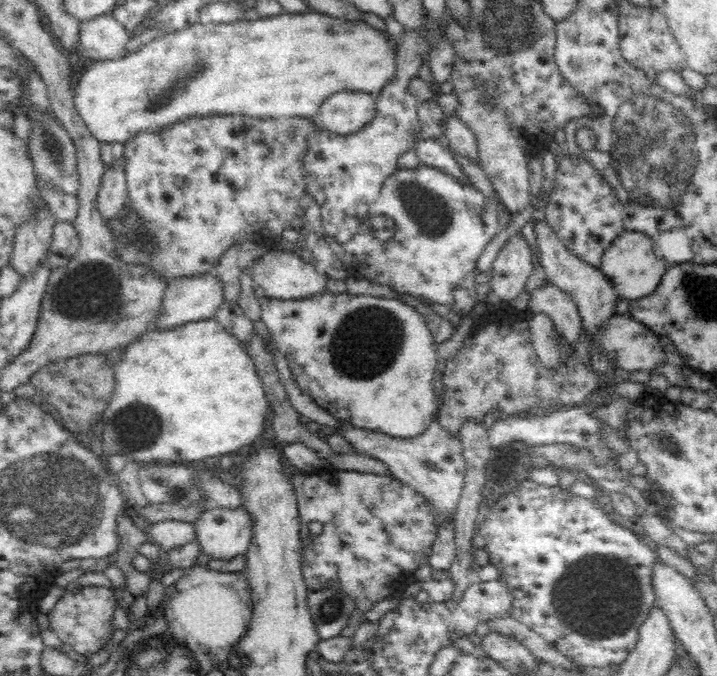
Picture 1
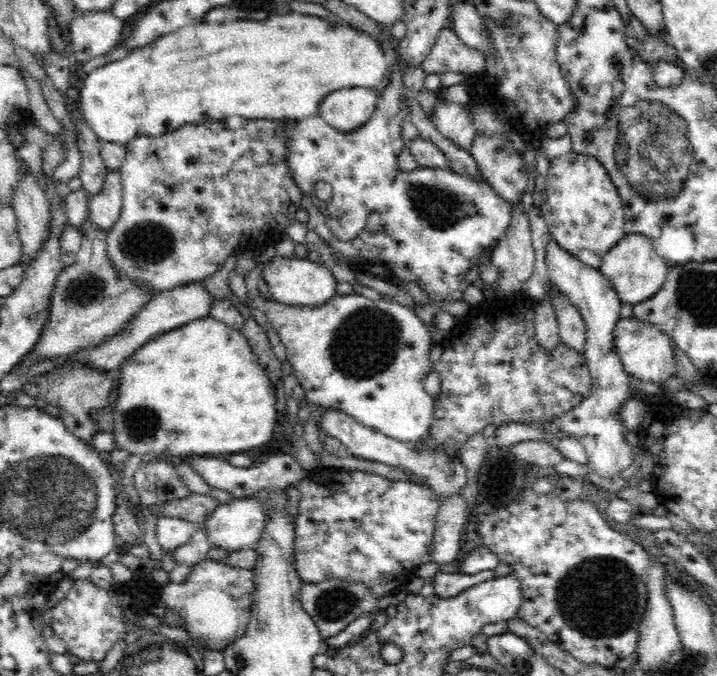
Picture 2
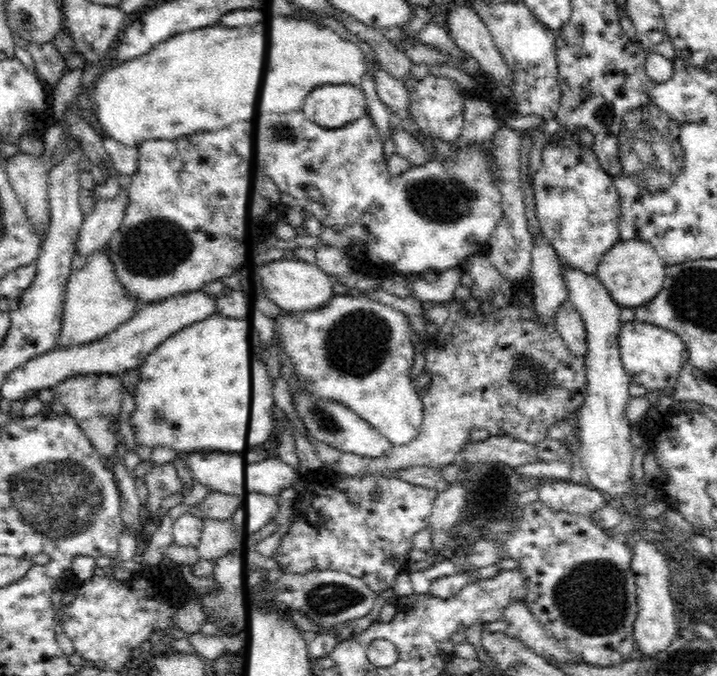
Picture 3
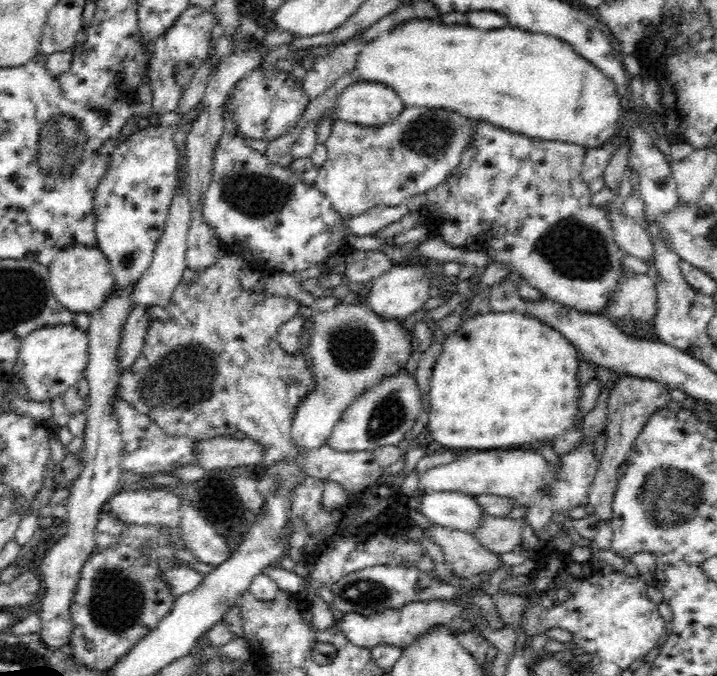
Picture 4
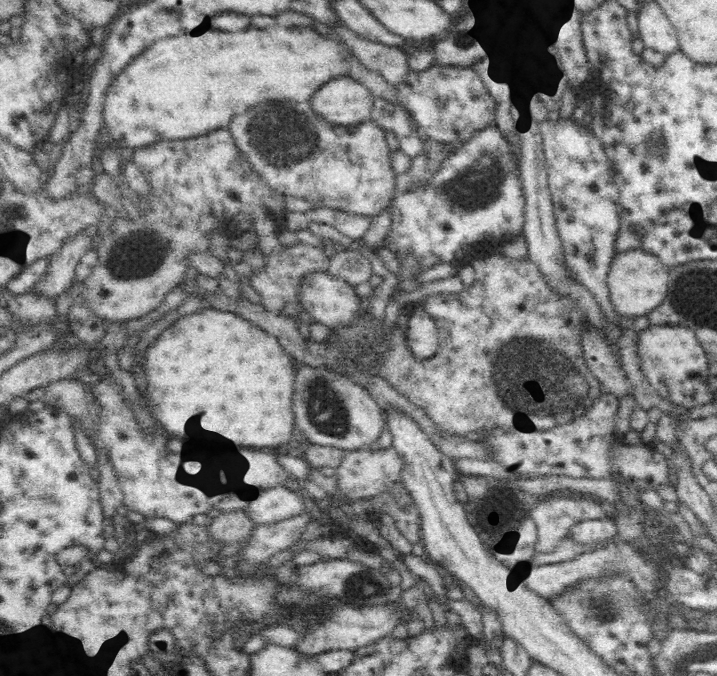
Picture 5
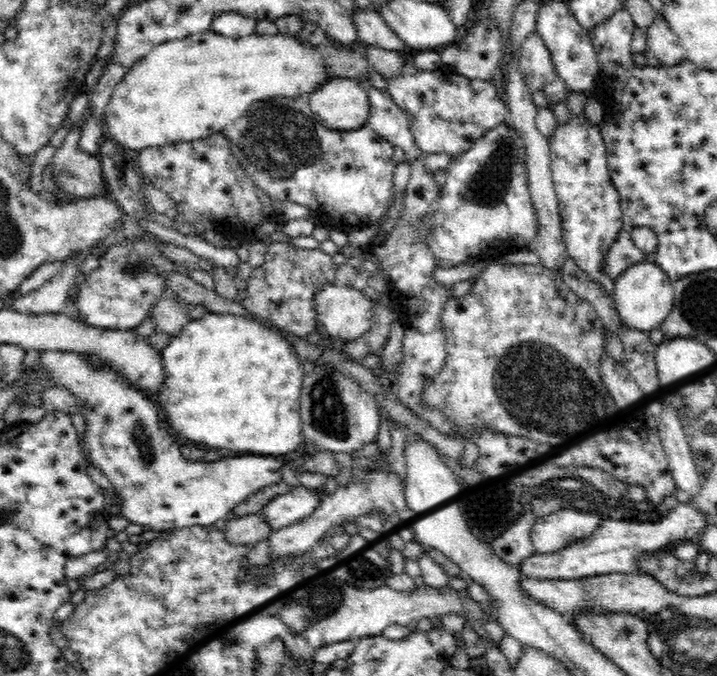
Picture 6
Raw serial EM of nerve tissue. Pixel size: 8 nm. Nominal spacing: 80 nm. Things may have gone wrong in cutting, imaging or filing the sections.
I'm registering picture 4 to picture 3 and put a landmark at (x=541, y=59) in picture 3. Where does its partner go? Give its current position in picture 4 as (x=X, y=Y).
(x=169, y=59)

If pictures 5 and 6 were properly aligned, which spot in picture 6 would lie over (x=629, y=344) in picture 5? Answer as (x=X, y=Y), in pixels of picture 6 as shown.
(x=637, y=358)

